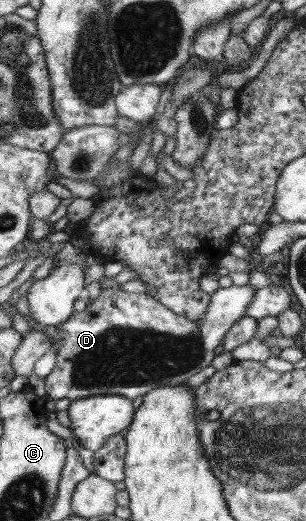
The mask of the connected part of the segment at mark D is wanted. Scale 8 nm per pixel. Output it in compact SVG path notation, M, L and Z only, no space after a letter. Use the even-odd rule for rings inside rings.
M232 284L232 286L228 288L218 288L218 290L211 295L206 315L203 315L203 319L199 319L199 321L195 321L194 323L194 320L188 321L188 318L184 319L184 316L174 313L170 308L167 308L163 303L160 303L155 297L148 295L146 292L138 294L134 292L126 292L122 290L122 288L104 287L98 298L96 298L92 304L86 305L83 311L74 312L66 321L63 321L58 325L58 340L55 341L52 339L53 345L57 345L56 365L52 372L43 379L47 393L46 395L52 397L54 400L66 399L67 397L71 401L74 401L75 399L84 399L85 397L90 397L96 394L116 394L133 400L135 397L138 397L138 395L148 393L148 391L152 391L160 386L184 384L190 379L190 377L211 365L212 359L216 357L214 351L216 351L216 348L222 343L225 333L232 327L232 325L234 325L234 323L236 323L236 321L247 315L248 306L253 302L256 290L257 289L253 289L250 284L245 284L243 286Z

